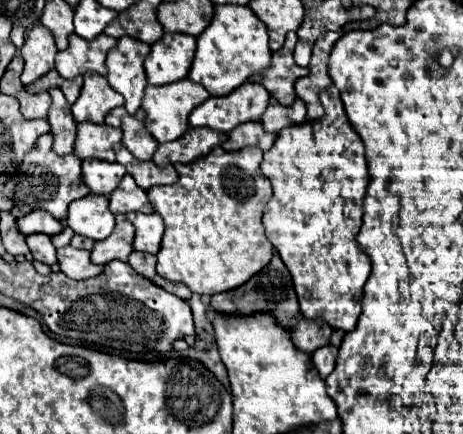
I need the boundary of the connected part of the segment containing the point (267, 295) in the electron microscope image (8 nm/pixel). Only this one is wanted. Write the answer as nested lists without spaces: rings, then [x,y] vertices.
[[[274,255],[270,265],[266,269],[262,269],[260,273],[256,273],[244,285],[210,297],[210,307],[216,313],[220,311],[220,315],[234,315],[234,317],[268,313],[286,331],[292,329],[292,321],[300,313],[300,307],[298,307],[298,301],[296,301],[296,293],[294,293],[294,285],[292,285],[292,277],[290,277],[286,265],[282,263],[282,259],[278,255]]]

